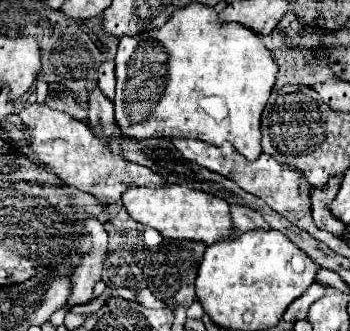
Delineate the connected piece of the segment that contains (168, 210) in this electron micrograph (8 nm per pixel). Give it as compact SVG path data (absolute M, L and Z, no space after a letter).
M165 184L161 188L133 186L123 192L121 200L133 220L155 228L165 238L187 238L213 244L215 240L221 240L233 232L229 204L225 200L181 184Z

